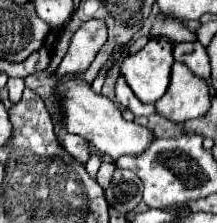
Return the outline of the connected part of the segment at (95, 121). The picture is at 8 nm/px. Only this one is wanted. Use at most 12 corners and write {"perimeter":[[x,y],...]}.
{"perimeter":[[77,81],[59,85],[65,131],[117,161],[155,135]]}

